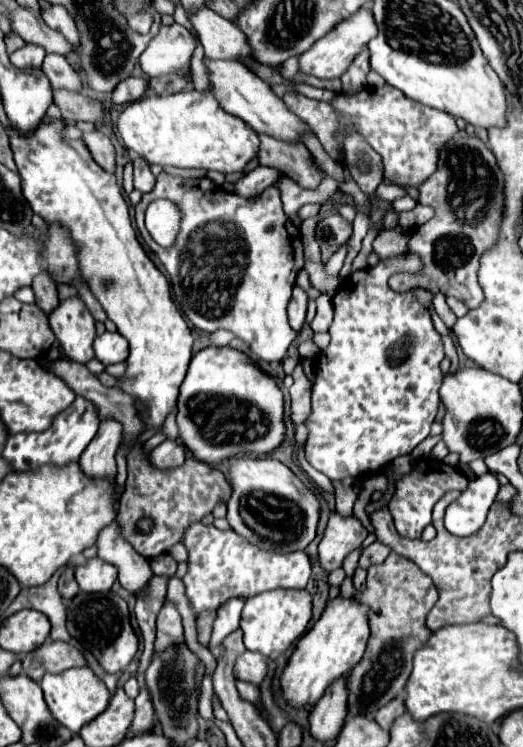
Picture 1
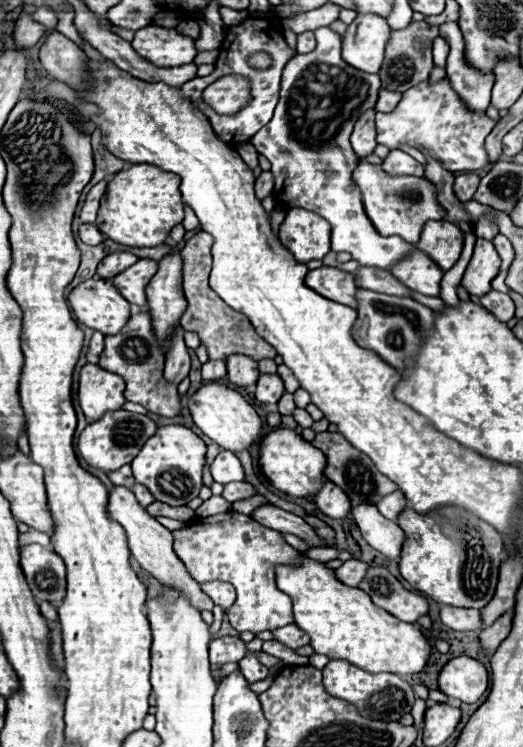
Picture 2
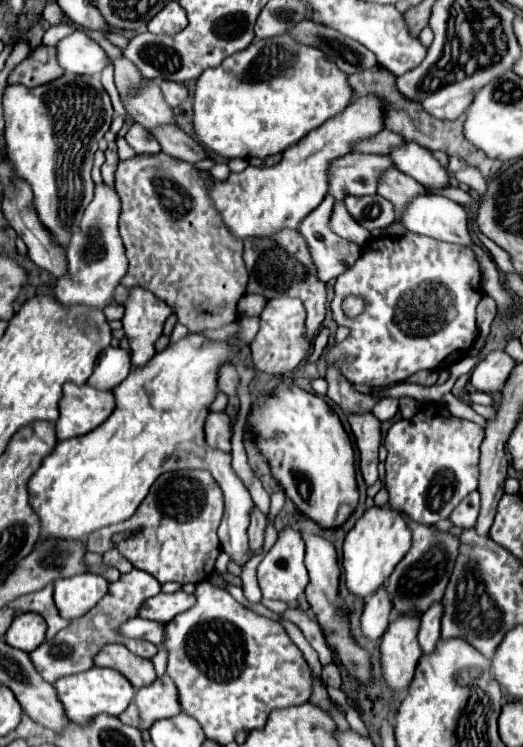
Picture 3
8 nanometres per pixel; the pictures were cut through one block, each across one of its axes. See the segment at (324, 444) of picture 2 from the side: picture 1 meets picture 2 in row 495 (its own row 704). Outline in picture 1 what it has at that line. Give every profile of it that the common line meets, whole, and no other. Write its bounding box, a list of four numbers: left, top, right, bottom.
[348,552,438,718]

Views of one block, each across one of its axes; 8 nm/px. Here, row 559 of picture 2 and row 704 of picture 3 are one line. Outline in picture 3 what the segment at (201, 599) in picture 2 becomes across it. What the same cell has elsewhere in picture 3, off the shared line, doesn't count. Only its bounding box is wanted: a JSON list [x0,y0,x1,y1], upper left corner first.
[134,674,180,730]

